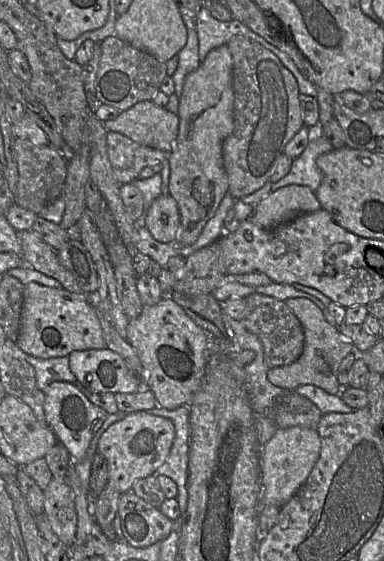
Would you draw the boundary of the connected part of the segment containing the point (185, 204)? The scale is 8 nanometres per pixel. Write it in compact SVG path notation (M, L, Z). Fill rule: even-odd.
M227 45L211 50L204 61L184 81L179 98L178 135L167 159L170 164L169 194L176 200L180 229L176 242L190 247L228 193L222 143L234 128L233 58Z

